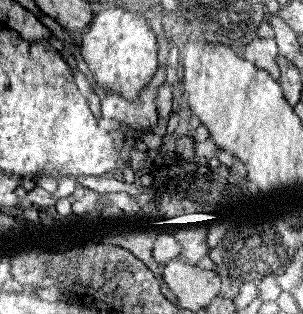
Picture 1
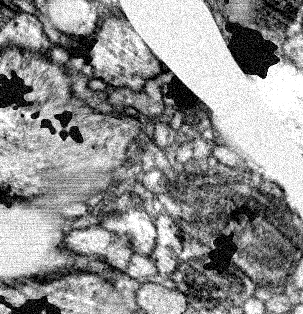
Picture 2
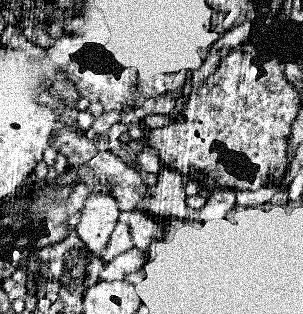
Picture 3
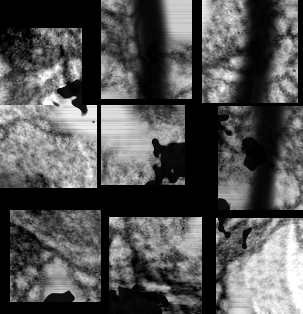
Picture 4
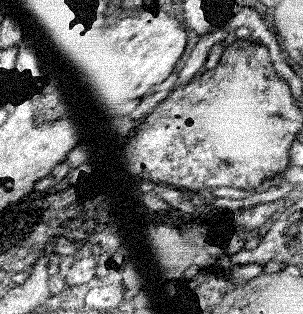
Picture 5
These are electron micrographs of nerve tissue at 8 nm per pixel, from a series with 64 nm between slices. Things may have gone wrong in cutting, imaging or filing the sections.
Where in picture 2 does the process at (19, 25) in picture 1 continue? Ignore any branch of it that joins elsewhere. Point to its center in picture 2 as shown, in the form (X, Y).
(21, 29)

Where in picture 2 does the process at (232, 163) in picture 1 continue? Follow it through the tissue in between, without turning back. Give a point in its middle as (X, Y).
(225, 155)

